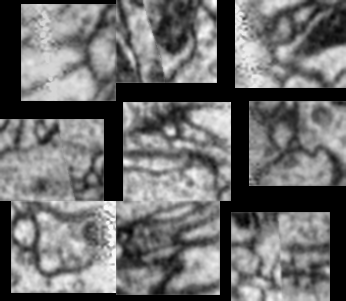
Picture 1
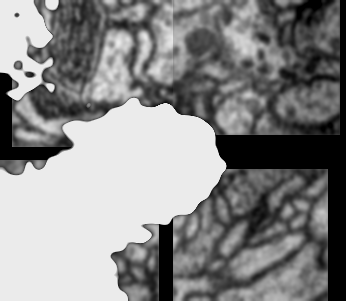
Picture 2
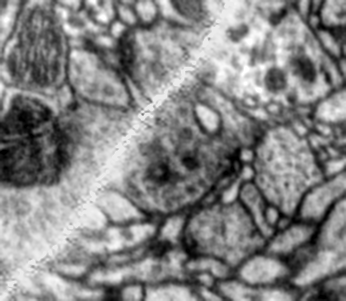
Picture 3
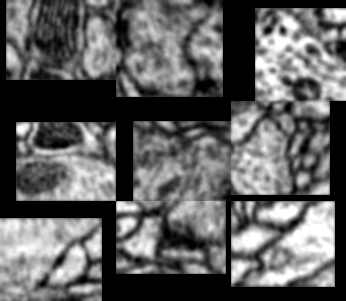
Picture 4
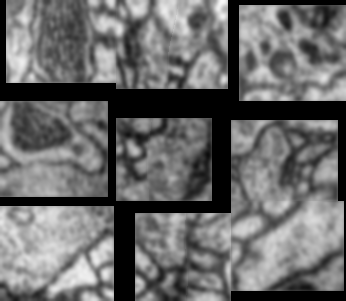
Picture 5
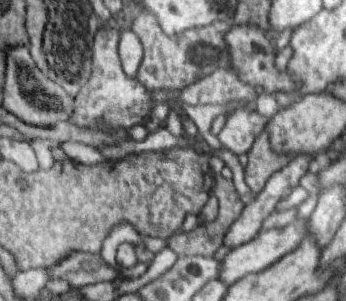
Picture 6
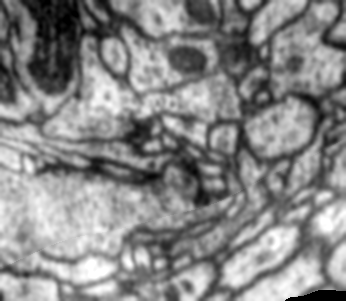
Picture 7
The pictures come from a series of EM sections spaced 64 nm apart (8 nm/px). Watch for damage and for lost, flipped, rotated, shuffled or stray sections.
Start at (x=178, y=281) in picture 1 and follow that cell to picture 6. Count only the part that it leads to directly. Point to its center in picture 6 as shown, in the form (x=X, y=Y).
(x=252, y=257)

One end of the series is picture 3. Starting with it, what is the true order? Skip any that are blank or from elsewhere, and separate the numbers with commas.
3, 4, 5, 2, 6, 7, 1

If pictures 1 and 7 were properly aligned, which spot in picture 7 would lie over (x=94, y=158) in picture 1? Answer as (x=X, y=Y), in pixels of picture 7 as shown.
(x=123, y=243)

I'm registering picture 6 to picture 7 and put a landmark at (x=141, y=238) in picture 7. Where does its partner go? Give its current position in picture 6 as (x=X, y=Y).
(x=124, y=242)

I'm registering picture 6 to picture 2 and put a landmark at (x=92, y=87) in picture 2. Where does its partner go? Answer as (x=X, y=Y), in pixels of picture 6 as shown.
(x=87, y=87)

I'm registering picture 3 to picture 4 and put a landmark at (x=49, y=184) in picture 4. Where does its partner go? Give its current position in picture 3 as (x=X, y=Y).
(x=33, y=169)

